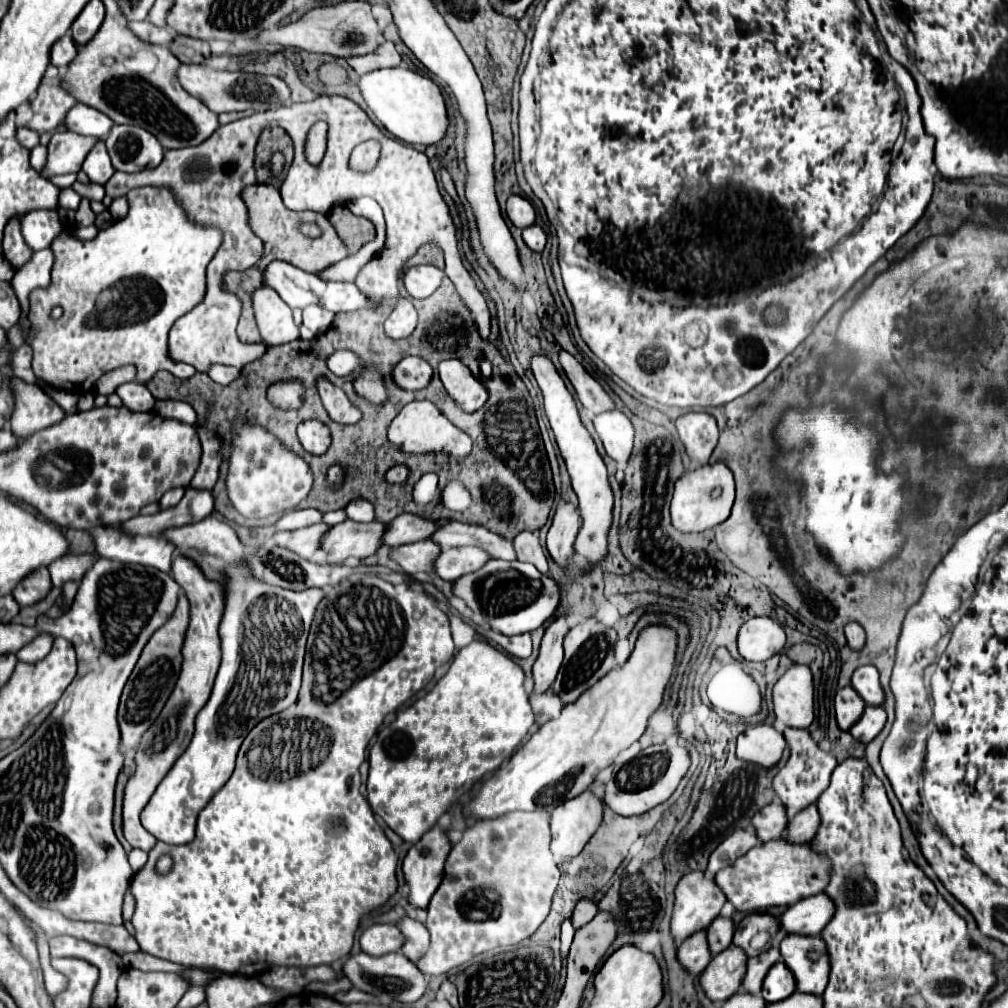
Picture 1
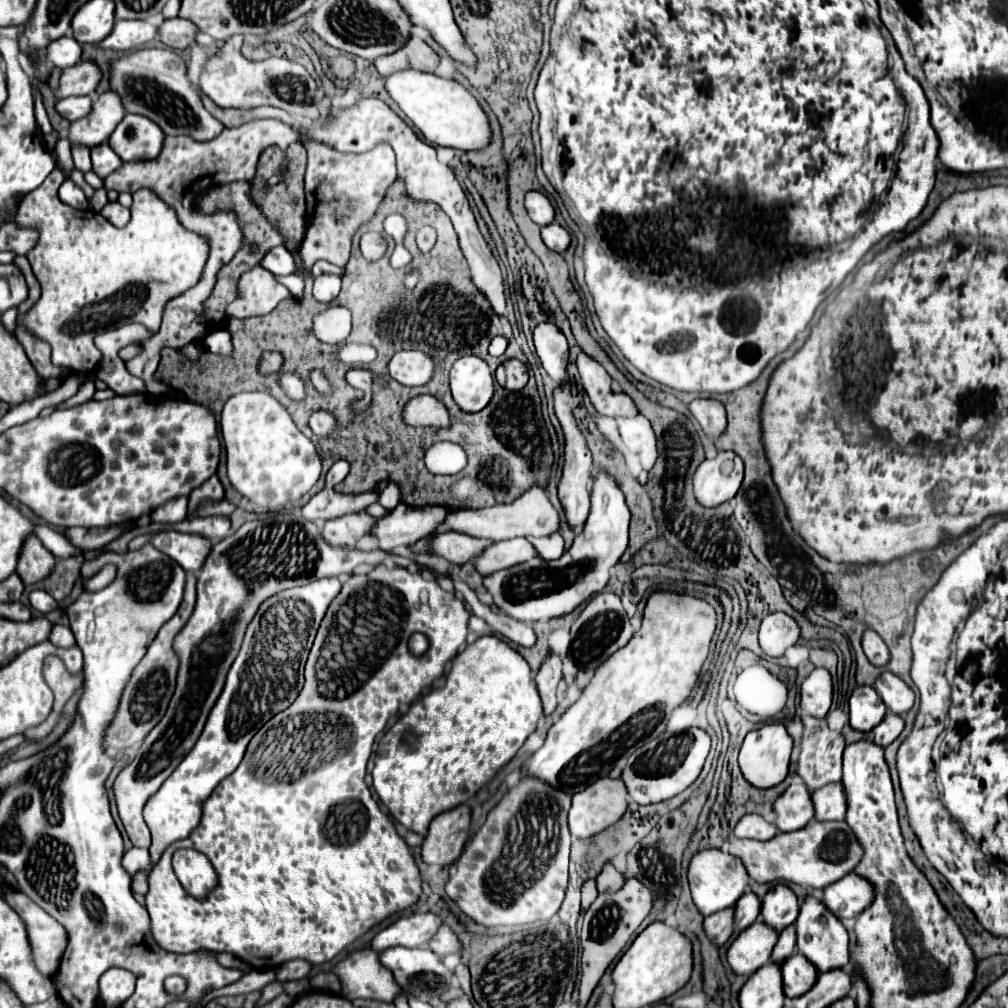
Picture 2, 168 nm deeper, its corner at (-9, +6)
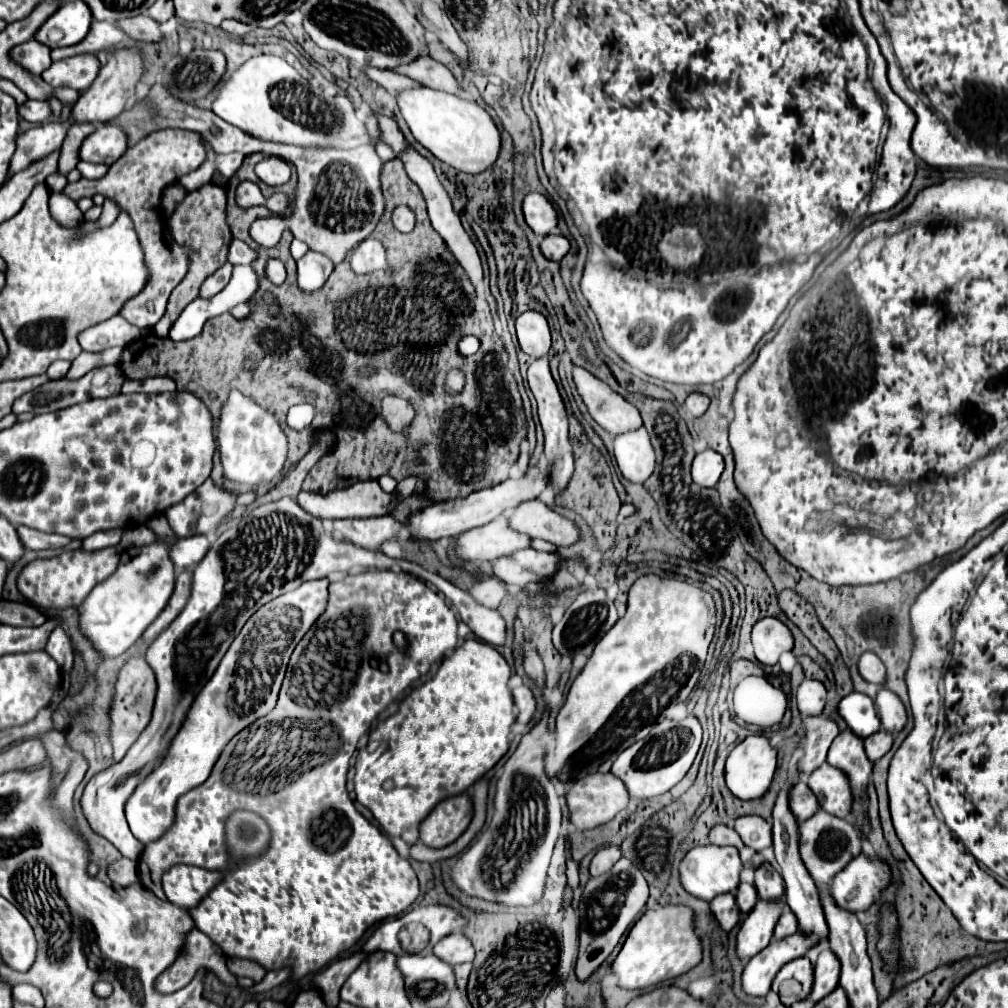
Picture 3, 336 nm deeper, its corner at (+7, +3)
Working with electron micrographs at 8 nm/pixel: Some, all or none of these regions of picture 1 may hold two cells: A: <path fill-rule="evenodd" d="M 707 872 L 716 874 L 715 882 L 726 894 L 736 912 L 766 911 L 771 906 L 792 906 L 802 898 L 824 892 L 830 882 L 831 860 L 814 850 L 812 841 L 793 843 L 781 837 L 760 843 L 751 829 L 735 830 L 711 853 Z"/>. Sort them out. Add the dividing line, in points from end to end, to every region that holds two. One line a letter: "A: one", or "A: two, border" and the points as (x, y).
A: two, border (760, 844), (748, 849), (716, 874)

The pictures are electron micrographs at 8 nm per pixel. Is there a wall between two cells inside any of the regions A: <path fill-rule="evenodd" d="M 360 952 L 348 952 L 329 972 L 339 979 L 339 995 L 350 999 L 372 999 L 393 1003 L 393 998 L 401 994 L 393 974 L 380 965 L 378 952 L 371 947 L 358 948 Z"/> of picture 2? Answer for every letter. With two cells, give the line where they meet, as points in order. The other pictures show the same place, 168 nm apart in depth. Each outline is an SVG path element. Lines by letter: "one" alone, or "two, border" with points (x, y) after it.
A: one

